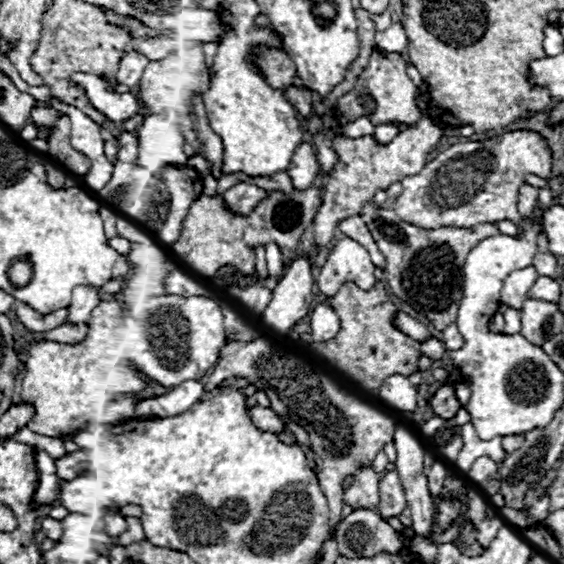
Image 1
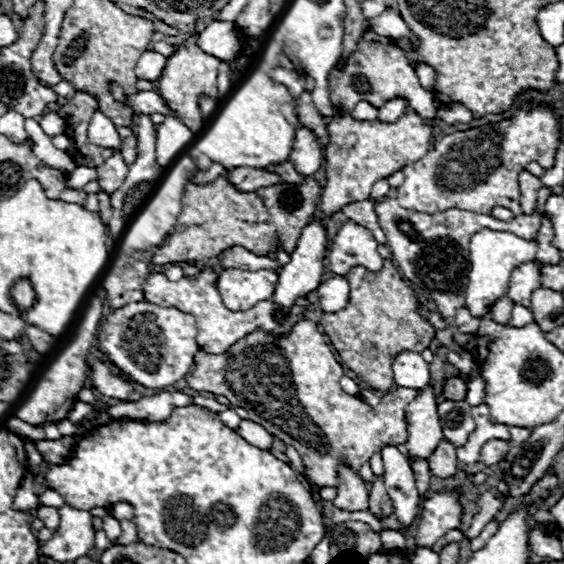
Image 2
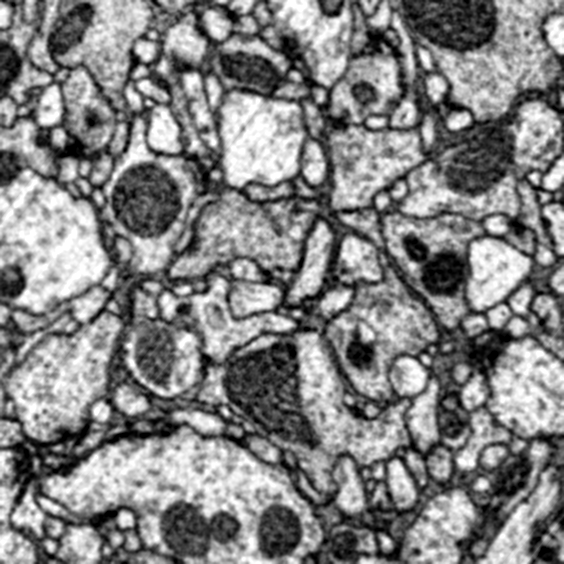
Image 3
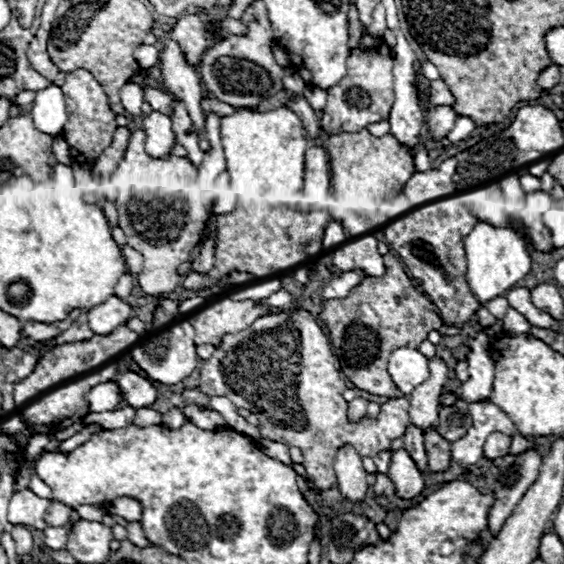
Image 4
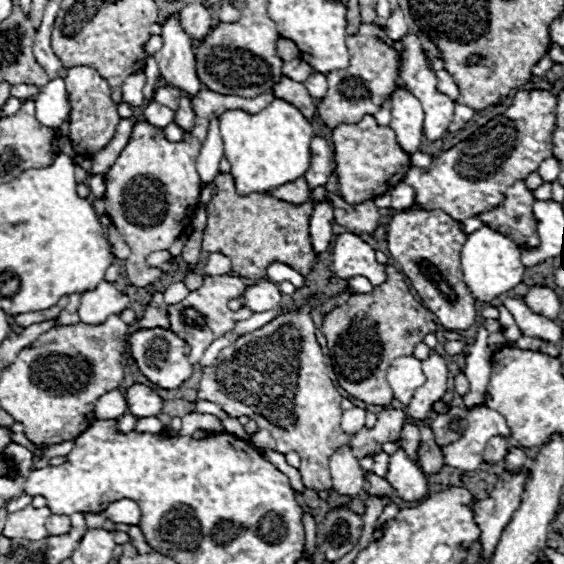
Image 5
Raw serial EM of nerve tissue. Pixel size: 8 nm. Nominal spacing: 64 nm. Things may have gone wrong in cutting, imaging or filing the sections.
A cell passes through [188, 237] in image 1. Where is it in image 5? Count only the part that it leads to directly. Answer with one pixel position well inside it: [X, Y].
[254, 230]

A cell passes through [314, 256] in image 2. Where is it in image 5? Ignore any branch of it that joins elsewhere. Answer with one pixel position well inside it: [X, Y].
[321, 222]

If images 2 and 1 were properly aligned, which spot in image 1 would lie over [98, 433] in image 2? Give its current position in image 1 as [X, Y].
[112, 431]

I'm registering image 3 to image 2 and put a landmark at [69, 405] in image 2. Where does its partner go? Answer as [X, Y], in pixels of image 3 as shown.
[81, 421]

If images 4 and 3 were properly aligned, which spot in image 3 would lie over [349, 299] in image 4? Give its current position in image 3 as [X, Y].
[348, 309]

